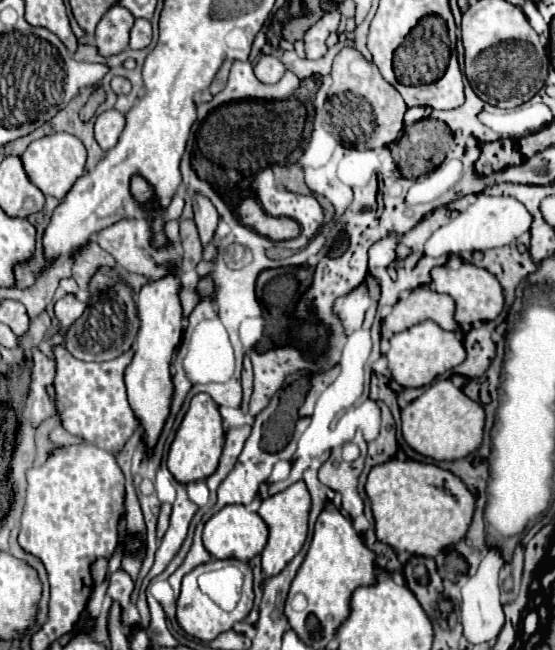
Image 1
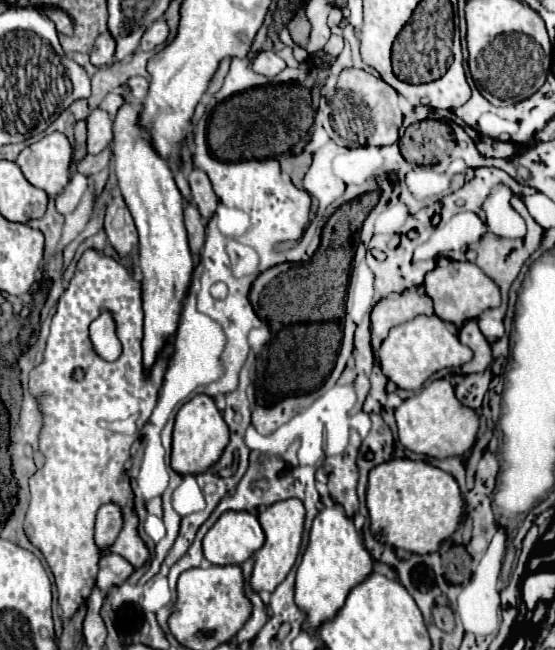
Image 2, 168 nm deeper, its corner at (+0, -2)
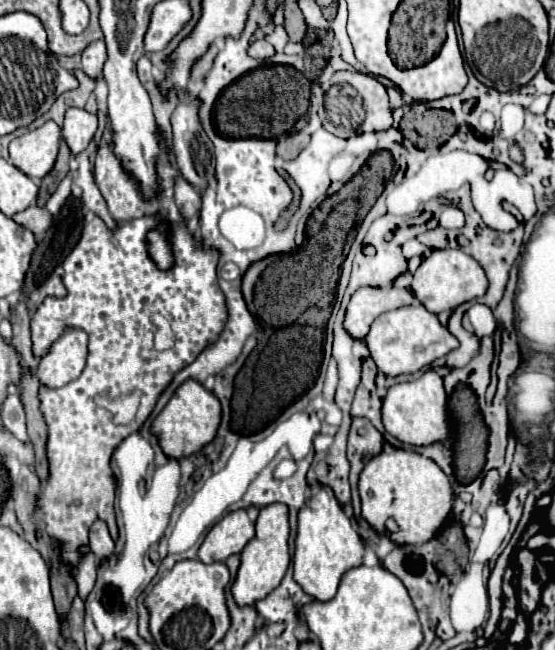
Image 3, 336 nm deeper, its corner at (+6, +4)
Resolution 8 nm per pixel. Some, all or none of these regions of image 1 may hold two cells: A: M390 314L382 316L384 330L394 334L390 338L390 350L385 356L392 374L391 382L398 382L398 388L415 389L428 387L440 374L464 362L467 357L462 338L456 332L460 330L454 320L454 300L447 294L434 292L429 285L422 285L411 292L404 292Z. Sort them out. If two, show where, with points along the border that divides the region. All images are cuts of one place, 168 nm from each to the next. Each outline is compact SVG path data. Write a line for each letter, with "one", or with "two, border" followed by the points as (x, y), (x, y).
A: two, border (455, 332), (444, 329), (431, 319), (426, 319), (394, 334)

